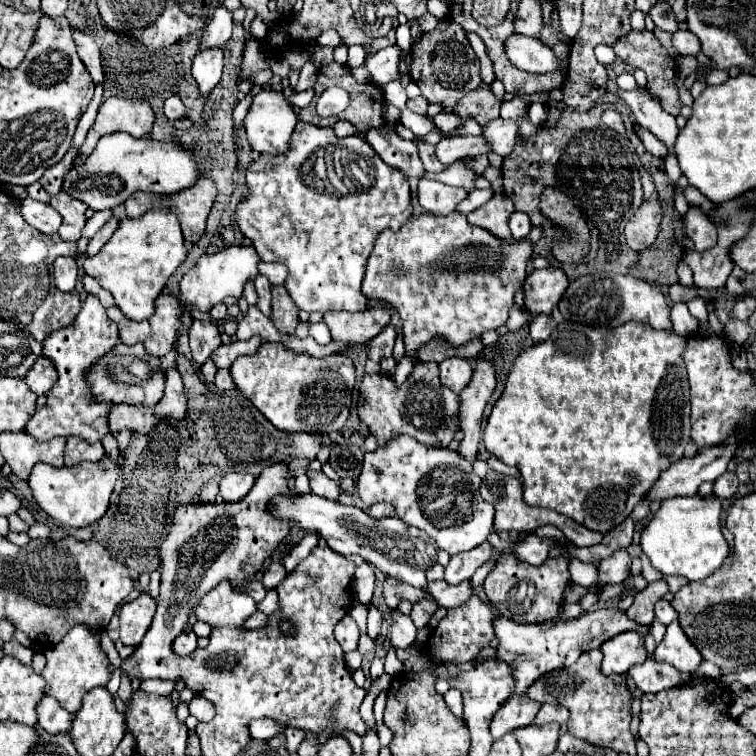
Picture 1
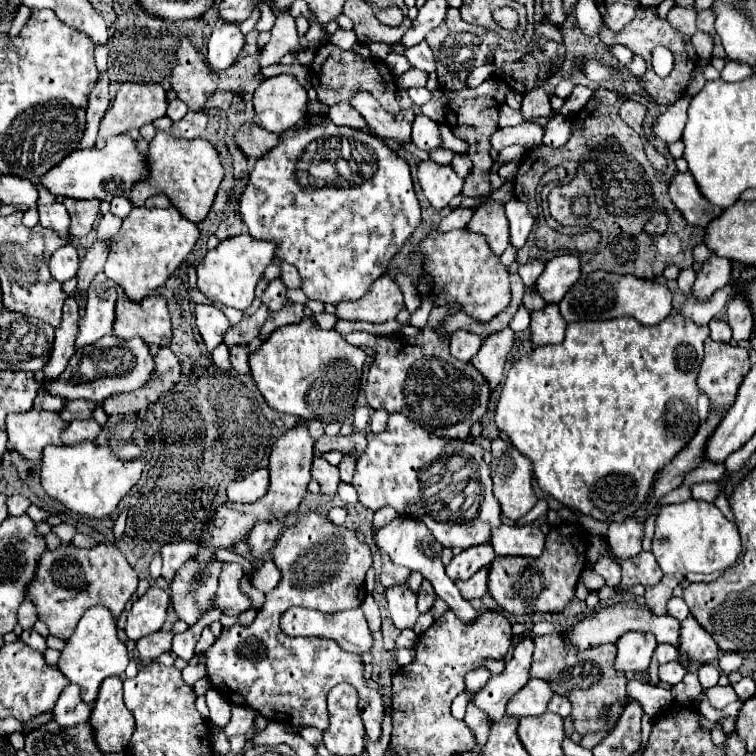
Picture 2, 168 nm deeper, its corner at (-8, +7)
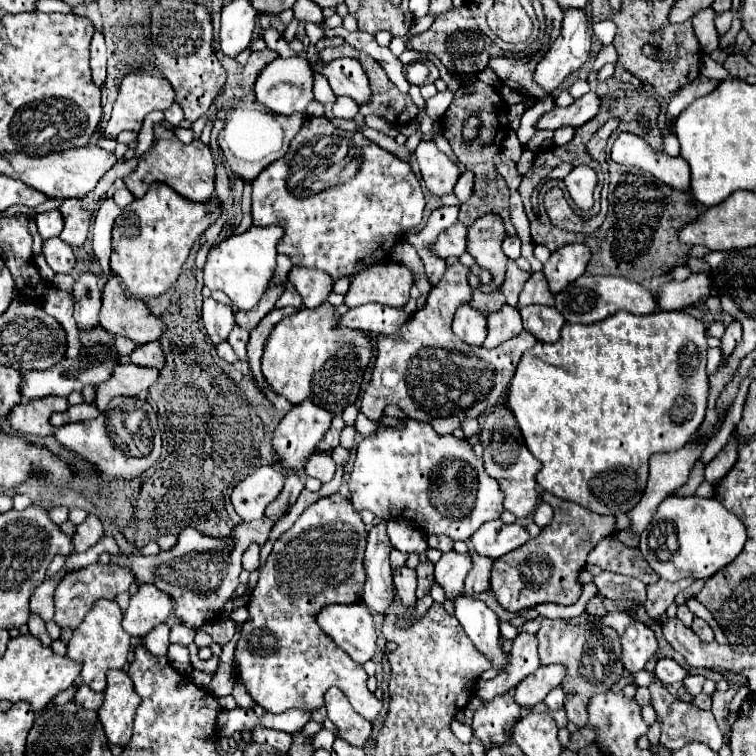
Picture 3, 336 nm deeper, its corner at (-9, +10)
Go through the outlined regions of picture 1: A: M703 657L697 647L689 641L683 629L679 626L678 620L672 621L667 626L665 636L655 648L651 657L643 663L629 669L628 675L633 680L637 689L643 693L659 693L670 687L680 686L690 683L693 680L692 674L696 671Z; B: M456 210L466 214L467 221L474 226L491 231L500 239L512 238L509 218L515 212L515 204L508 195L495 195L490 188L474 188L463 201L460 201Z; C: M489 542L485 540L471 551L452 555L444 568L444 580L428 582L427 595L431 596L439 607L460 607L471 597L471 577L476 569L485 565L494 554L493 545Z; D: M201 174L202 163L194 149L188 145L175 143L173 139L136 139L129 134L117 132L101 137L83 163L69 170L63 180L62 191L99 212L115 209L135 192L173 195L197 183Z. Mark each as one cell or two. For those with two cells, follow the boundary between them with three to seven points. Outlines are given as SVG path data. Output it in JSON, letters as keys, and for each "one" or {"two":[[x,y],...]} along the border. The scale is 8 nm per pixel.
{"A":{"two":[[651,656],[657,662],[667,662],[681,672],[691,675]]},"B":{"two":[[494,194],[483,204],[466,214]]},"C":{"two":[[443,580],[450,584],[456,584],[466,579],[469,580]]},"D":"one"}

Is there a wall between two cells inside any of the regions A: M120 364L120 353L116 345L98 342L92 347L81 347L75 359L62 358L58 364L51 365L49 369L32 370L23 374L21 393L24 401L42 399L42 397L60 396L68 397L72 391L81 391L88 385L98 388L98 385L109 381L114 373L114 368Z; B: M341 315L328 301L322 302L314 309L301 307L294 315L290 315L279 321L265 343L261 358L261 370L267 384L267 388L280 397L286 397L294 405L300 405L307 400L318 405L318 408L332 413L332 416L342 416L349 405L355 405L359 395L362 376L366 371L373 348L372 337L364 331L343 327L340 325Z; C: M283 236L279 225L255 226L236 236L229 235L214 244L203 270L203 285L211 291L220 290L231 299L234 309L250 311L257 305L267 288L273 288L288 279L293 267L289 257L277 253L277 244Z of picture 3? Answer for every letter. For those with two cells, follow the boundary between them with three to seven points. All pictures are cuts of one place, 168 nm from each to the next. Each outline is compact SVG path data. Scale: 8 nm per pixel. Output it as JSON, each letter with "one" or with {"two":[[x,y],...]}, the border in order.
{"A":"one","B":"one","C":{"two":[[277,253],[275,256],[274,272],[267,287]]}}

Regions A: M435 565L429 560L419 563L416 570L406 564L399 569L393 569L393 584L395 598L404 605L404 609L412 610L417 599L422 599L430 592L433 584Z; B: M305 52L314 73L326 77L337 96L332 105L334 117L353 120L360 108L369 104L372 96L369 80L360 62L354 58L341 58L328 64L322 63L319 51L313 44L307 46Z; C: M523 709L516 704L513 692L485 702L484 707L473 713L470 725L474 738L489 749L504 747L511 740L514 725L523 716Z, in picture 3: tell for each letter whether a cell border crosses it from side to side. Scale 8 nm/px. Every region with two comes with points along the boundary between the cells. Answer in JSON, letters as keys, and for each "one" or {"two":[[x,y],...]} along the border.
{"A":{"two":[[416,570],[415,595],[417,598]]},"B":{"two":[[337,96],[349,96],[359,108]]},"C":"one"}

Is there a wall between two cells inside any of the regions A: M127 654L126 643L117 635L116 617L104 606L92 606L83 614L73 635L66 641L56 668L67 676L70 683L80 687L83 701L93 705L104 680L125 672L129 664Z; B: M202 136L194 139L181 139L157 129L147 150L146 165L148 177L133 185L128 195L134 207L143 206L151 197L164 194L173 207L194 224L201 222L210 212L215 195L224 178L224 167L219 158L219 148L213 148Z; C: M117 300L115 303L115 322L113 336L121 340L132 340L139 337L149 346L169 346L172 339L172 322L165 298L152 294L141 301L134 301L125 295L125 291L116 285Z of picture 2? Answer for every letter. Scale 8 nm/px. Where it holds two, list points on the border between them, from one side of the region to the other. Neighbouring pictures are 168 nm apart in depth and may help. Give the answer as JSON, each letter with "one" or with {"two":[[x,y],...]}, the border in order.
{"A":"one","B":"one","C":"one"}

